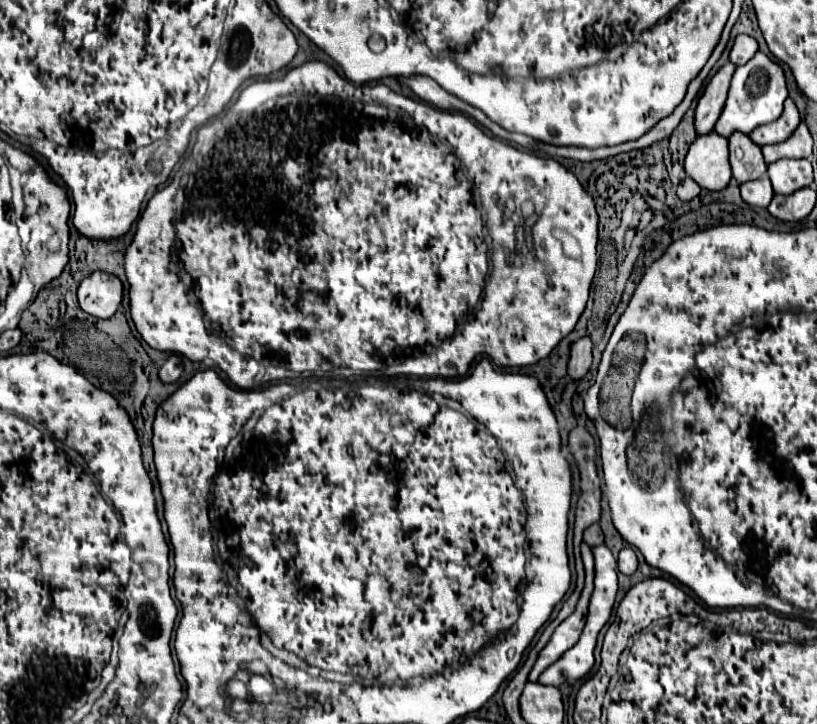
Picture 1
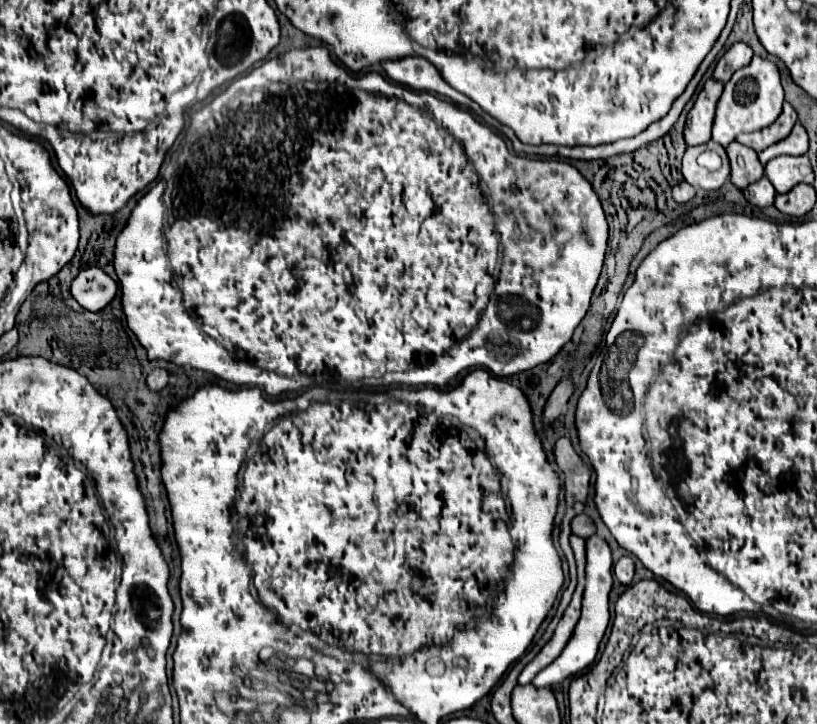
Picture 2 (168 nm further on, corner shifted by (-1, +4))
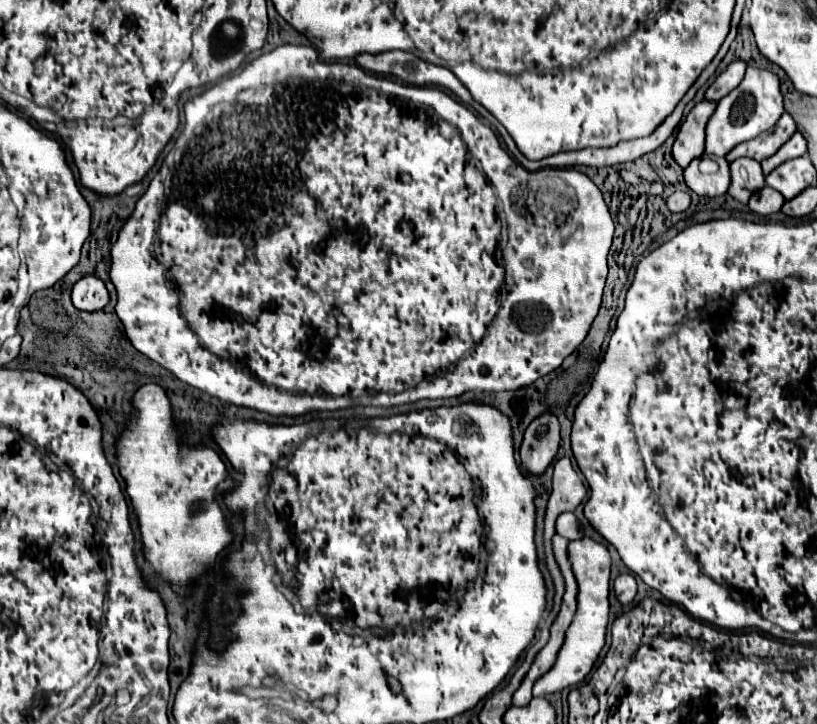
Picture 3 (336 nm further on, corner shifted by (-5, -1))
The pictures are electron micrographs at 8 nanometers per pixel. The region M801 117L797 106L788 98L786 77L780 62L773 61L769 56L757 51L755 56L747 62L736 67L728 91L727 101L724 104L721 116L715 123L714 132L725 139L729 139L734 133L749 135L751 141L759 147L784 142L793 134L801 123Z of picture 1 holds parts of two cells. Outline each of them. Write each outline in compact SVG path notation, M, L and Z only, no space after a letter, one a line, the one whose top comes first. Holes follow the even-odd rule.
M757 51L755 56L747 62L736 67L732 76L732 81L728 91L727 101L724 104L721 116L715 123L714 132L725 139L729 139L734 133L751 134L758 126L763 126L774 122L781 116L784 110L784 102L788 98L788 89L786 86L786 77L780 62L773 61L769 56Z
M787 98L781 116L770 124L755 128L749 134L749 138L759 147L784 142L793 134L801 122L797 106L791 101L791 98Z

